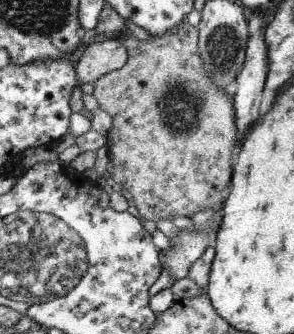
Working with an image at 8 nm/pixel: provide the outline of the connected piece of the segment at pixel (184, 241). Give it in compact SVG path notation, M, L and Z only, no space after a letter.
M202 210L190 216L194 230L179 229L170 246L160 251L161 268L170 274L172 280L184 278L190 264L194 262L208 246L213 248L215 231L219 226L212 210Z

